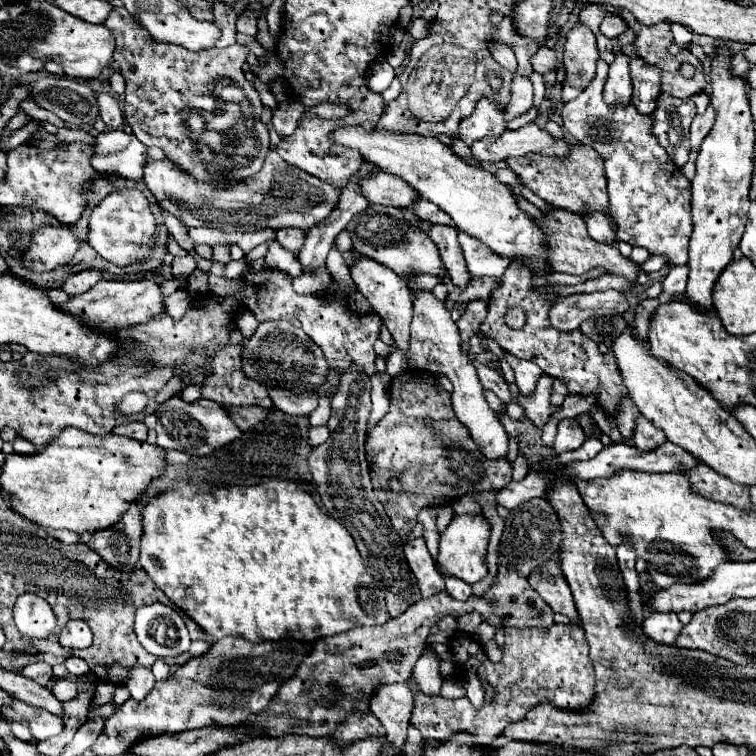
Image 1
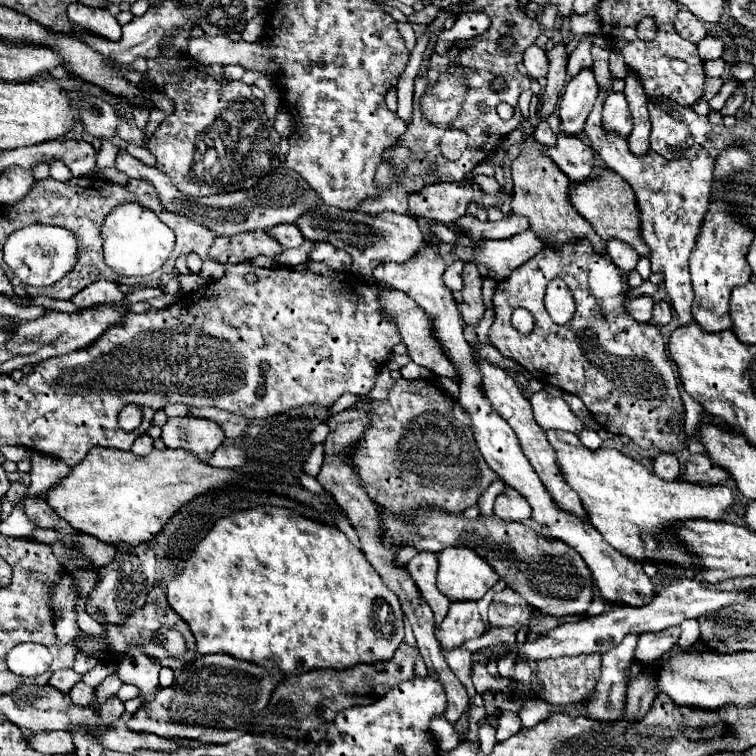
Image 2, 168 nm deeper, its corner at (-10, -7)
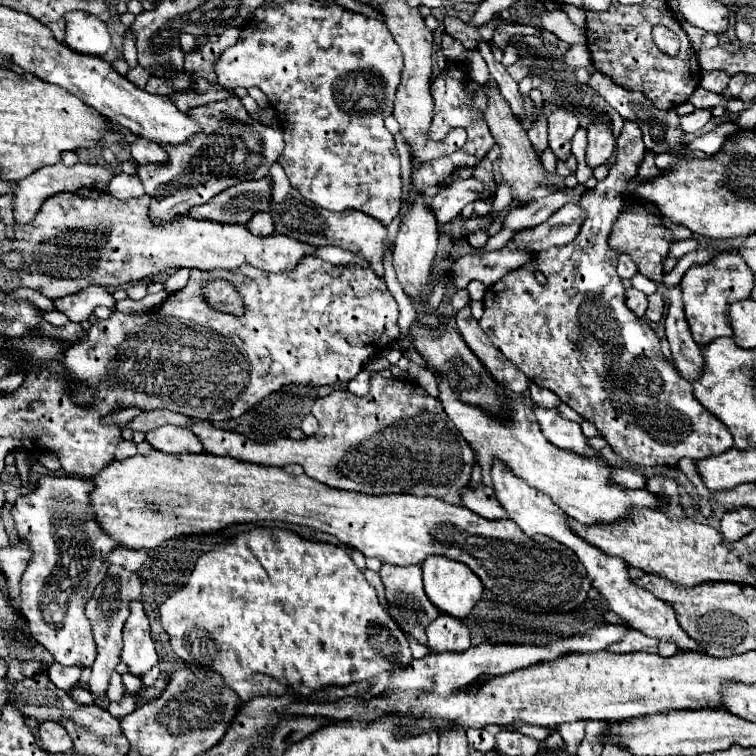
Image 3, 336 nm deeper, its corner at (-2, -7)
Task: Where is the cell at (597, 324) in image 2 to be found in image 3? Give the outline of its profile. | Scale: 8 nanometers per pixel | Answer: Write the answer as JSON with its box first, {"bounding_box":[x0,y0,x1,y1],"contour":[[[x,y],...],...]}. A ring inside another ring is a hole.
{"bounding_box":[479,122,733,466],"contour":[[[625,122],[623,124],[623,130],[621,130],[621,136],[617,138],[617,162],[611,166],[609,170],[609,176],[603,180],[603,182],[597,182],[597,186],[593,190],[587,190],[581,200],[577,202],[585,212],[587,212],[587,220],[583,222],[583,228],[581,232],[577,234],[577,238],[571,242],[571,244],[565,244],[565,246],[559,246],[559,248],[549,248],[549,250],[541,250],[537,252],[537,270],[541,270],[547,278],[547,282],[541,286],[533,272],[527,272],[527,268],[521,268],[519,272],[511,272],[507,274],[503,280],[499,280],[497,284],[493,284],[491,288],[487,288],[487,294],[485,294],[485,300],[483,300],[483,306],[485,306],[485,312],[483,312],[483,318],[479,322],[479,326],[483,328],[483,332],[491,338],[493,346],[497,350],[503,352],[503,356],[513,362],[531,382],[535,382],[537,386],[543,386],[551,392],[555,392],[559,396],[561,402],[569,404],[579,416],[583,416],[585,420],[589,420],[591,424],[595,424],[595,428],[601,432],[601,436],[609,442],[609,446],[623,458],[623,460],[629,460],[637,466],[665,466],[665,464],[671,464],[675,466],[681,458],[691,458],[693,462],[699,462],[703,458],[709,458],[709,456],[717,456],[721,452],[727,452],[731,446],[733,446],[733,436],[731,432],[727,430],[727,426],[717,418],[713,416],[711,412],[707,412],[705,406],[701,406],[701,402],[693,396],[693,386],[691,382],[683,380],[679,376],[679,372],[675,372],[675,368],[667,362],[667,358],[663,356],[661,348],[659,348],[659,338],[655,336],[653,328],[633,316],[633,312],[625,306],[625,298],[623,298],[623,284],[621,284],[621,278],[617,276],[617,252],[607,244],[609,240],[609,234],[611,234],[611,228],[613,228],[613,222],[617,220],[619,212],[623,210],[623,204],[625,204],[625,198],[627,198],[627,192],[629,192],[629,182],[635,178],[637,174],[637,164],[643,160],[645,156],[645,144],[643,144],[643,136],[639,132],[639,126],[635,122]]]}

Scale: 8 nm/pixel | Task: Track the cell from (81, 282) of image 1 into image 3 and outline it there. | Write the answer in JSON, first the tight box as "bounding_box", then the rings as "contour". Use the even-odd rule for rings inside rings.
{"bounding_box":[55,286,113,322],"contour":[[[89,286],[77,294],[69,294],[55,300],[55,310],[63,312],[71,322],[83,322],[91,316],[97,306],[113,308],[113,296],[101,286]]]}

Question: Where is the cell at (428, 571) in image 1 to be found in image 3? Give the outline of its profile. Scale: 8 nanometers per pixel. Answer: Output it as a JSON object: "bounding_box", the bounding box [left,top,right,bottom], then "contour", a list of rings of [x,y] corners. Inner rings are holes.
{"bounding_box":[379,564,439,636],"contour":[[[383,564],[379,576],[385,586],[389,614],[401,630],[415,636],[415,630],[411,630],[411,626],[425,628],[439,616],[439,610],[423,592],[419,566],[395,568],[391,564]]]}

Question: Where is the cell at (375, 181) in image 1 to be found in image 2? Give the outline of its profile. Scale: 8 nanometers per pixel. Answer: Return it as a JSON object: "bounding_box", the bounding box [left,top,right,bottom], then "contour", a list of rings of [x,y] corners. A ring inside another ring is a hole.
{"bounding_box":[407,180,471,224],"contour":[[[461,180],[461,182],[441,182],[441,184],[425,186],[423,190],[409,192],[409,196],[407,196],[407,204],[409,204],[409,214],[411,216],[427,218],[427,220],[441,222],[441,224],[451,224],[459,216],[463,216],[467,206],[469,206],[469,202],[471,202],[471,182],[467,182],[467,180]]]}

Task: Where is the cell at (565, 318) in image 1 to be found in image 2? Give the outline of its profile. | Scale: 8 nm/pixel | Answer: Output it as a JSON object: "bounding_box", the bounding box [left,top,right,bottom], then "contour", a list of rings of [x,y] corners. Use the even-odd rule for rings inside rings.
{"bounding_box":[623,296,653,322],"contour":[[[639,296],[639,298],[633,298],[633,300],[625,300],[623,308],[635,320],[649,322],[651,320],[651,310],[653,310],[653,298],[651,296]]]}

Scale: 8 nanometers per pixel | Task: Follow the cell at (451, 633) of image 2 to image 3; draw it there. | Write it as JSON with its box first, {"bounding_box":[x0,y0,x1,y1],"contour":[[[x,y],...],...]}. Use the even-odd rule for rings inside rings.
{"bounding_box":[427,614,469,652],"contour":[[[441,614],[431,626],[427,626],[427,646],[433,652],[465,652],[469,642],[469,632],[459,618]]]}

